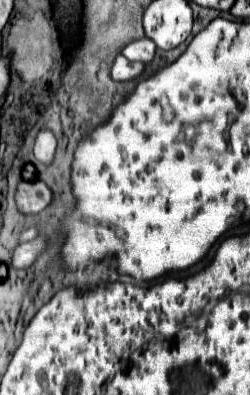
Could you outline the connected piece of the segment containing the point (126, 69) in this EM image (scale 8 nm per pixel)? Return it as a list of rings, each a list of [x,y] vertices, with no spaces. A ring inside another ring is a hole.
[[[117,56],[115,62],[113,62],[113,68],[111,68],[111,76],[113,80],[119,80],[119,82],[125,82],[125,80],[133,80],[137,76],[141,76],[145,70],[145,64],[141,62],[129,62],[125,56]]]

